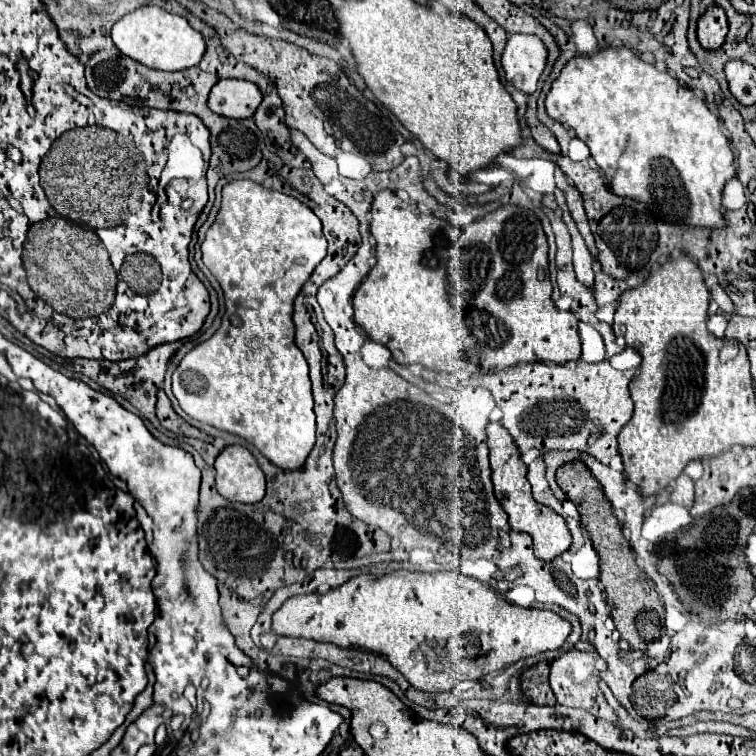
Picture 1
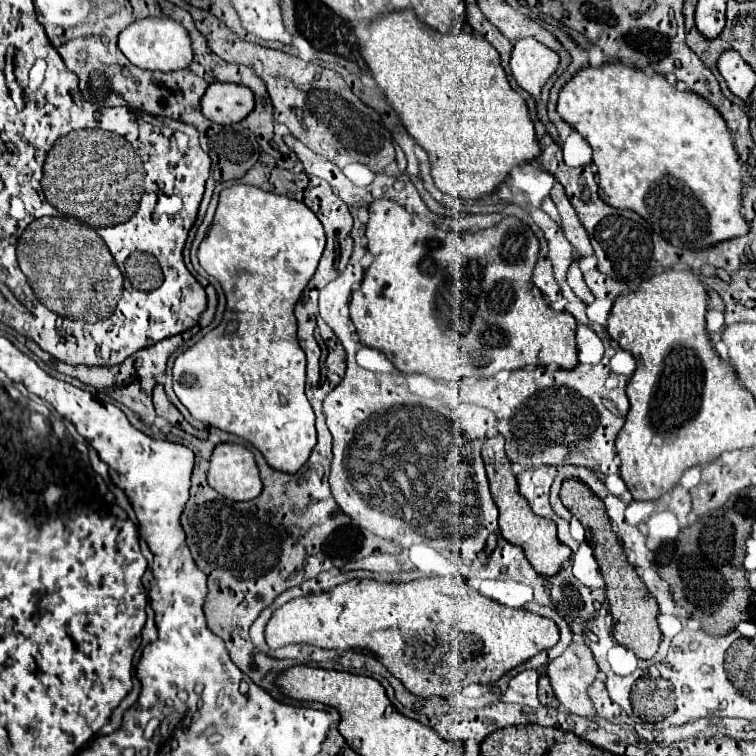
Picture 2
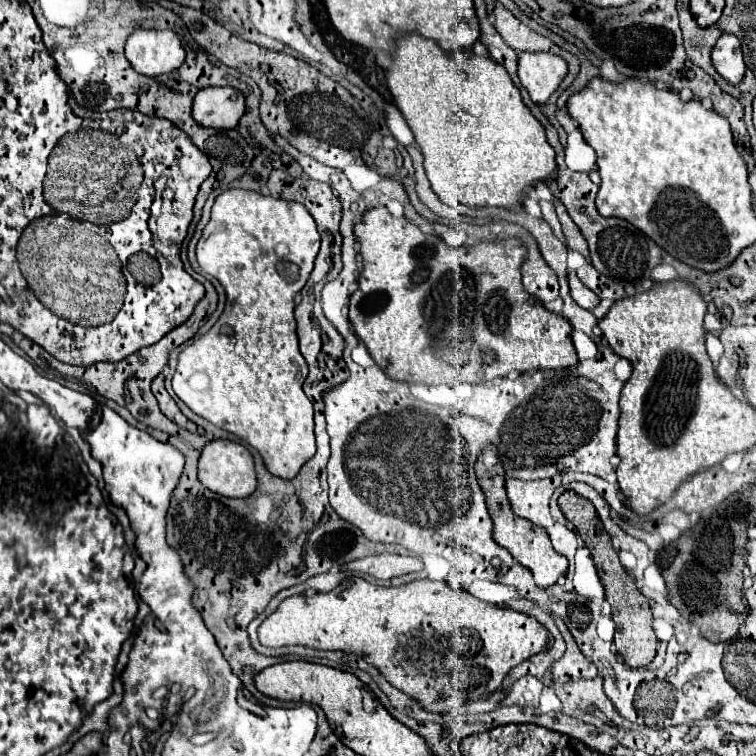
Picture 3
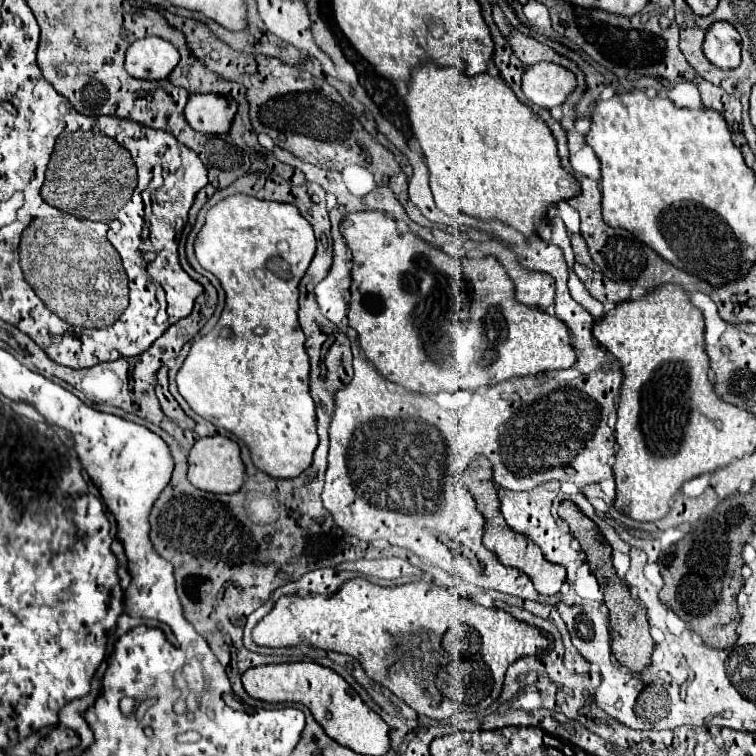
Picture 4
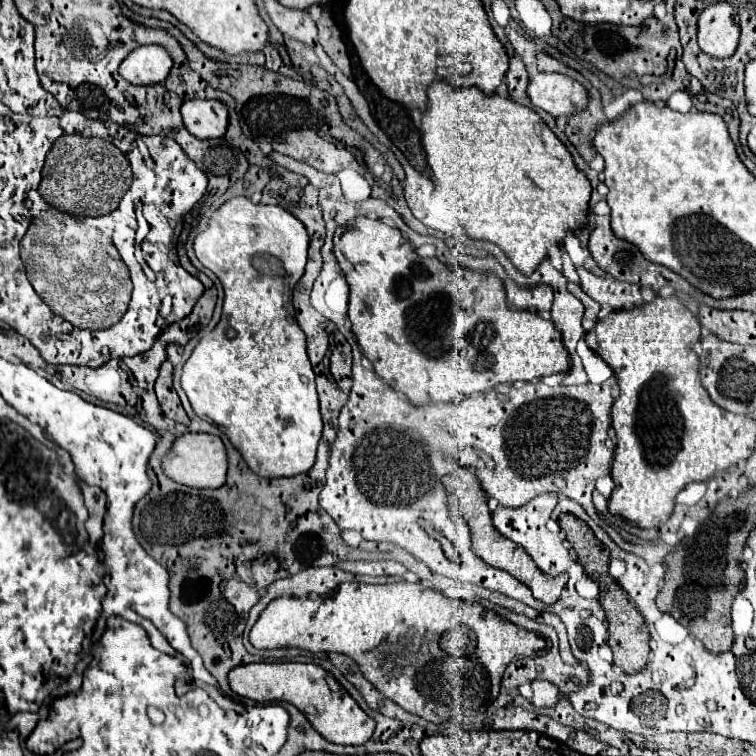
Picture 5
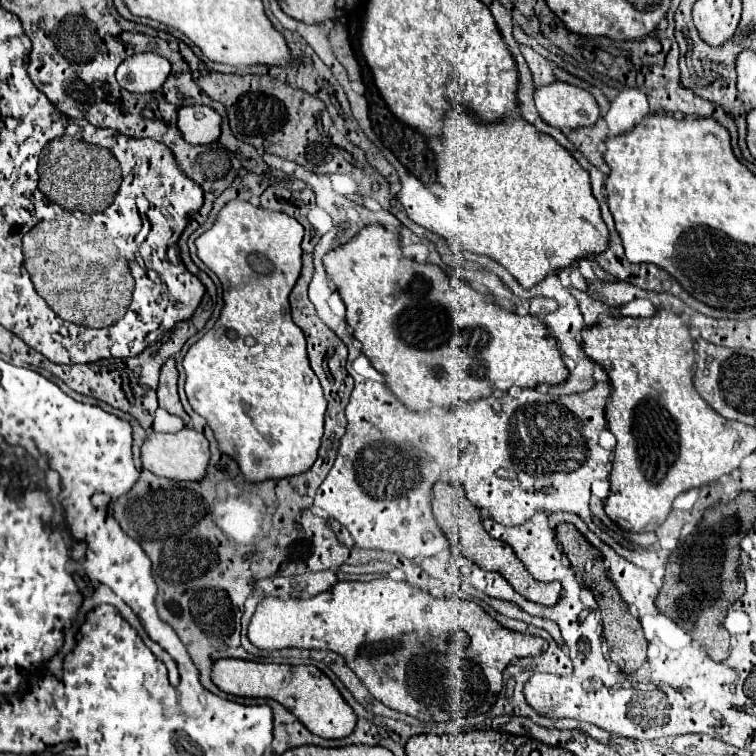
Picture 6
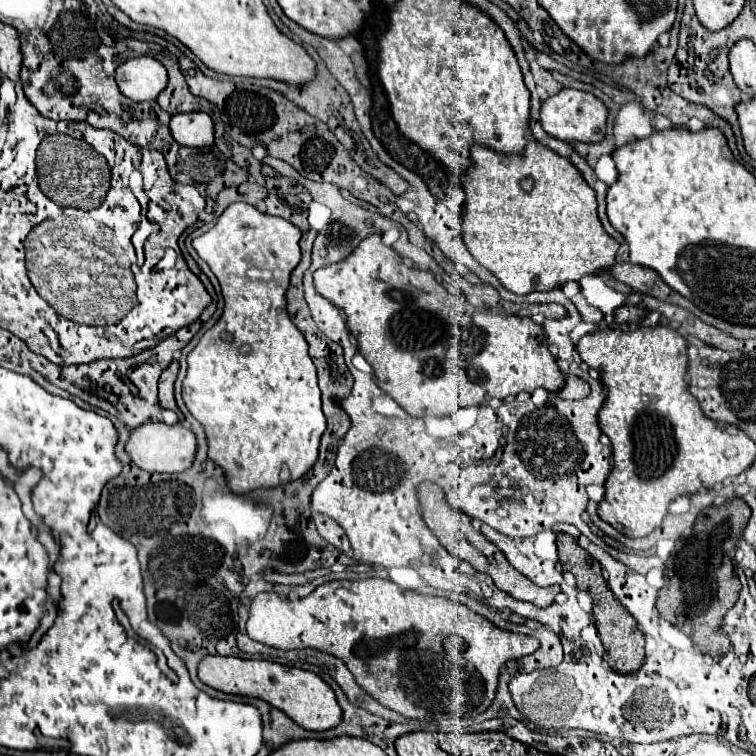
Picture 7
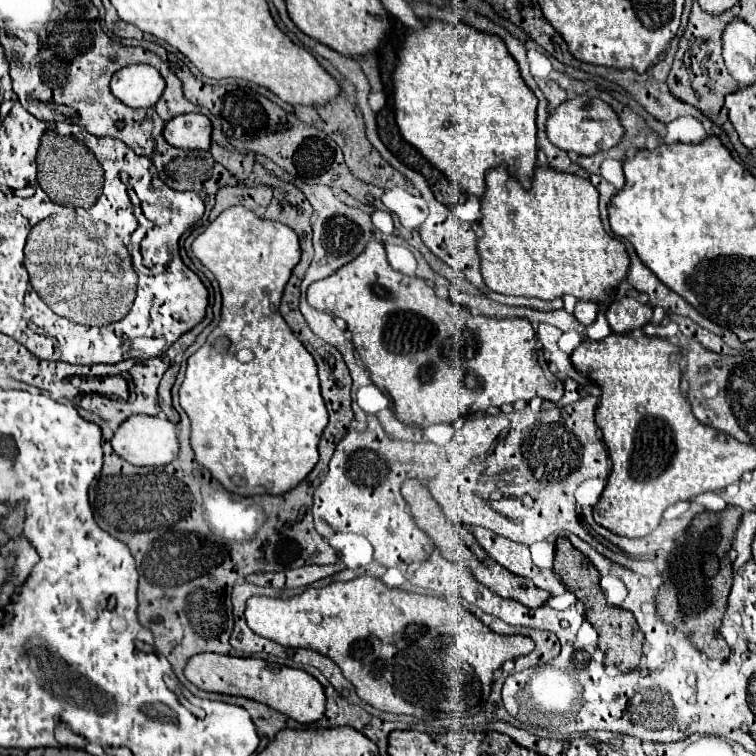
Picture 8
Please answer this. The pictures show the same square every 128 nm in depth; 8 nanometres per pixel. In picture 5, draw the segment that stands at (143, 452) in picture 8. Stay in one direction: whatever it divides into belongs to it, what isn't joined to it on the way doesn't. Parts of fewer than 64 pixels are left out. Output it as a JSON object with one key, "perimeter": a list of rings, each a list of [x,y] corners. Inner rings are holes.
{"perimeter":[[[184,434],[180,436],[172,450],[164,458],[164,472],[186,486],[192,488],[220,488],[226,484],[226,474],[228,474],[228,456],[226,456],[226,446],[218,436],[212,434]]]}

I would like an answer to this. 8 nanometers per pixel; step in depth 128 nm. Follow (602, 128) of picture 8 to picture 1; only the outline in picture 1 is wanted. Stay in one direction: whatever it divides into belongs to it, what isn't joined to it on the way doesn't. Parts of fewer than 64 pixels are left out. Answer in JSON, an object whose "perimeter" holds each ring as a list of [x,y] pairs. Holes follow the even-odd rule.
{"perimeter":[[[510,34],[502,52],[502,68],[506,74],[506,82],[526,94],[532,94],[546,66],[546,58],[548,52],[538,36]]]}

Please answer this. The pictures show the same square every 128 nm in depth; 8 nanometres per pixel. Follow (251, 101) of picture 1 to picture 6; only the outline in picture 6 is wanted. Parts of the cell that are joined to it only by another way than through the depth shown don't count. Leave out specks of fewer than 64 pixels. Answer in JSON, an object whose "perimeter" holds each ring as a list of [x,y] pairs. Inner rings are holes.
{"perimeter":[[[210,106],[178,108],[178,128],[190,144],[212,144],[220,138],[220,114]]]}

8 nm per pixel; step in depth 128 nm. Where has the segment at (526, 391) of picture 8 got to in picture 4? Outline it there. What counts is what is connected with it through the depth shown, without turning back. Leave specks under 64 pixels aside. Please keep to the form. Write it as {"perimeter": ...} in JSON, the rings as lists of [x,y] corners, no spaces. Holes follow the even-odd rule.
{"perimeter":[[[364,210],[364,212],[354,212],[348,214],[342,224],[340,230],[348,242],[348,248],[352,252],[352,286],[350,286],[350,310],[348,310],[348,322],[350,326],[358,332],[358,340],[360,340],[360,348],[364,350],[366,358],[378,368],[378,372],[382,376],[386,376],[390,382],[404,386],[406,390],[412,392],[420,392],[420,394],[436,394],[436,392],[452,392],[452,390],[476,390],[480,386],[490,386],[502,380],[508,380],[512,376],[530,376],[530,374],[540,374],[540,372],[548,372],[548,370],[562,370],[562,368],[570,368],[576,362],[576,352],[570,344],[570,332],[566,328],[566,324],[562,324],[562,320],[558,320],[556,316],[550,316],[546,312],[534,310],[526,304],[520,304],[514,296],[514,282],[508,276],[508,272],[504,270],[504,266],[498,262],[496,256],[486,256],[486,258],[464,258],[462,262],[458,262],[456,258],[448,256],[444,250],[436,248],[430,242],[420,240],[418,236],[414,236],[412,232],[400,232],[396,228],[396,220],[386,216],[380,210]]]}

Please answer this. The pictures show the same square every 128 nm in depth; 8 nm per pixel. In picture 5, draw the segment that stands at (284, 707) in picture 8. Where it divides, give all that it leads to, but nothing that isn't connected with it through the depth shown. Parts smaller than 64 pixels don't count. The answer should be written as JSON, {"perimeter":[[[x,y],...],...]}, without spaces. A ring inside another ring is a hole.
{"perimeter":[[[278,662],[278,664],[246,664],[238,666],[230,672],[230,686],[236,694],[250,698],[254,702],[290,702],[294,704],[332,744],[348,744],[348,746],[362,746],[366,744],[374,730],[376,722],[356,704],[350,694],[338,696],[328,688],[328,672],[318,664],[292,664],[292,662]]]}

